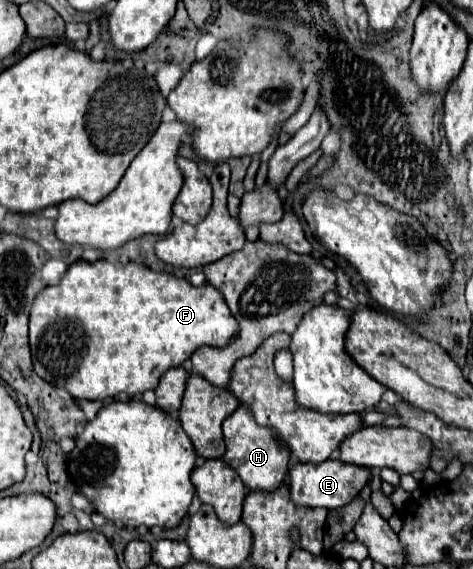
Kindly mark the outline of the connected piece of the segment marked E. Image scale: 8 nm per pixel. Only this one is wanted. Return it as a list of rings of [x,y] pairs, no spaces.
[[[326,460],[320,464],[294,464],[288,474],[290,496],[294,504],[300,506],[322,506],[328,510],[346,506],[372,478],[368,468],[356,468],[352,464],[340,464],[338,460]]]

